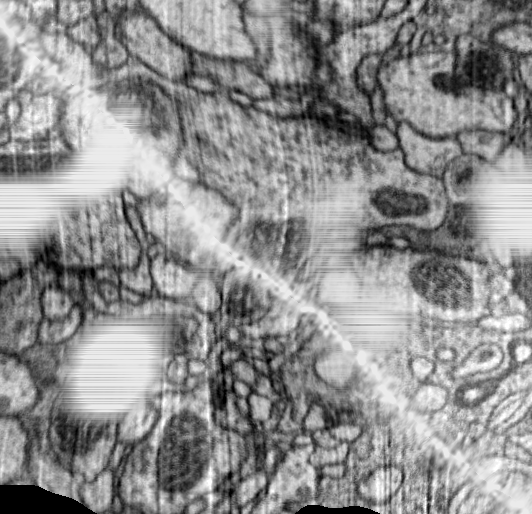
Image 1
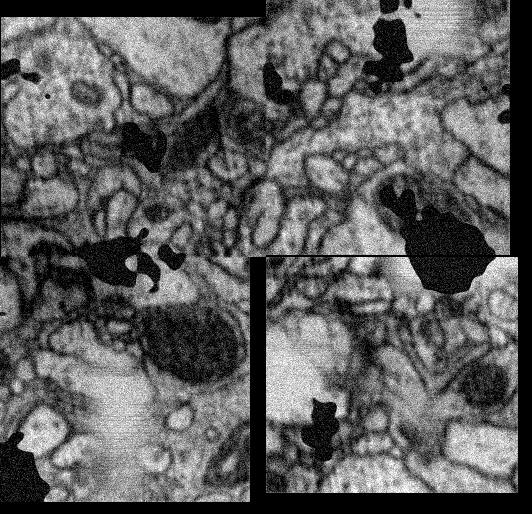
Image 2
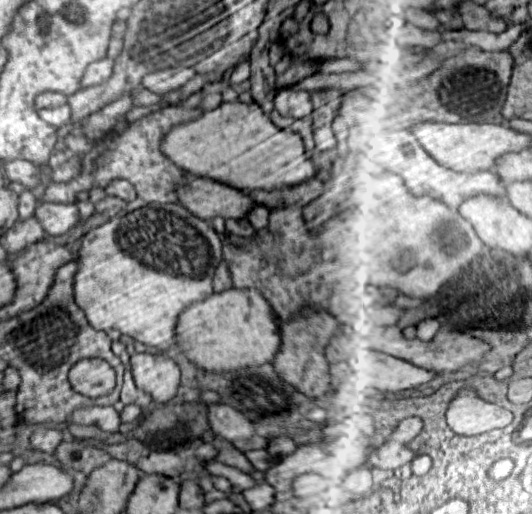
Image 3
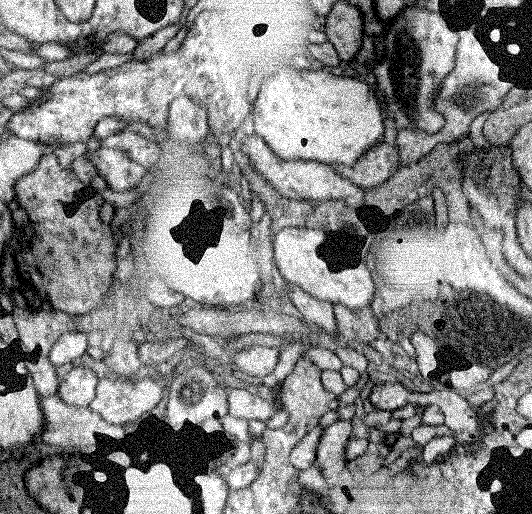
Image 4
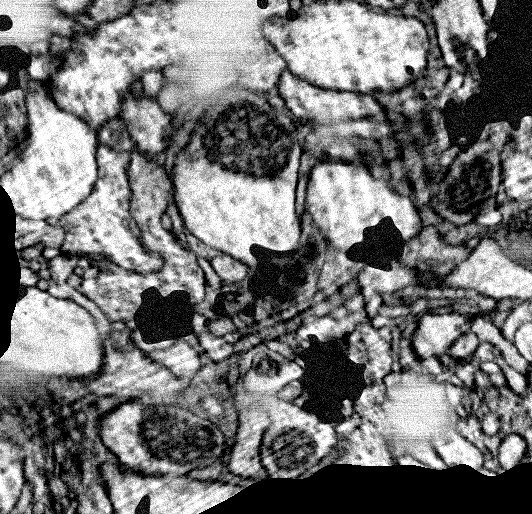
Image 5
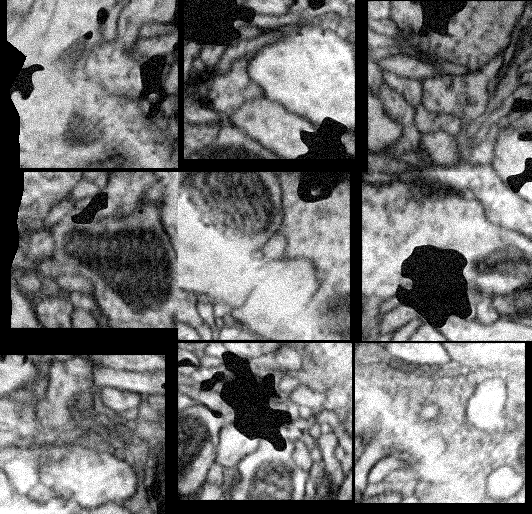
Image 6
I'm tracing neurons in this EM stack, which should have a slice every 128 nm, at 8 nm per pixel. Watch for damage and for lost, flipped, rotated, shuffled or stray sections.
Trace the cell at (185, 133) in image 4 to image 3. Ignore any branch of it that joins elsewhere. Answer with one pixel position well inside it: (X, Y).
(120, 189)

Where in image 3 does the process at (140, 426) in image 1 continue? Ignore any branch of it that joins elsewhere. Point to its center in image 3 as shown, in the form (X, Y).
(156, 497)

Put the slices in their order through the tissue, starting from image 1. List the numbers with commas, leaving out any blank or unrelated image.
1, 6, 3, 2, 5, 4

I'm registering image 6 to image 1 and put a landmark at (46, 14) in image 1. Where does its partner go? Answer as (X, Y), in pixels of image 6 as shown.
(126, 88)

